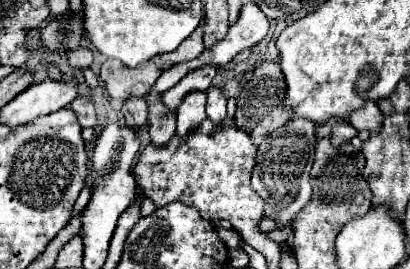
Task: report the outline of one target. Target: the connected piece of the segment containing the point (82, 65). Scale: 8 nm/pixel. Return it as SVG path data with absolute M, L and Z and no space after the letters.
M86 47L74 49L74 51L68 53L68 63L70 63L74 69L86 69L86 67L90 67L90 63L92 63L92 51L86 49Z

